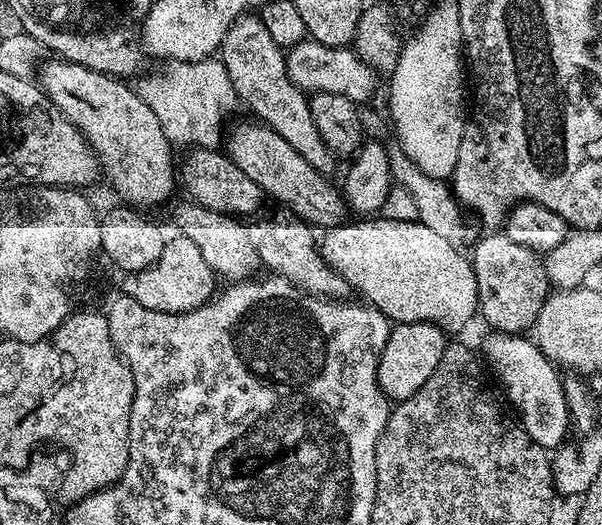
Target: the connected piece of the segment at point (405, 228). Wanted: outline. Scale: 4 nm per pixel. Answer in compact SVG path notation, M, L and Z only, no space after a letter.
M356 220L353 226L336 226L325 233L328 234L325 238L323 235L319 243L320 255L326 260L328 267L338 276L342 276L342 280L346 280L355 293L357 290L371 309L381 310L388 317L389 323L428 322L448 336L466 329L480 309L478 280L472 271L471 261L418 220L372 221L376 220Z

